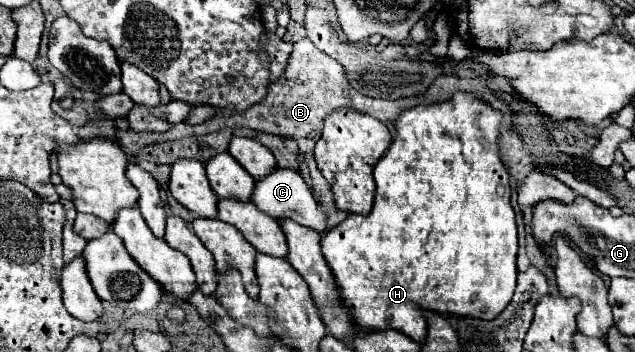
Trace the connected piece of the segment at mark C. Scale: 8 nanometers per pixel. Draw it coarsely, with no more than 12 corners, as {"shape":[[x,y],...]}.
{"shape":[[293,169],[255,181],[251,201],[273,219],[327,227],[311,189]]}

